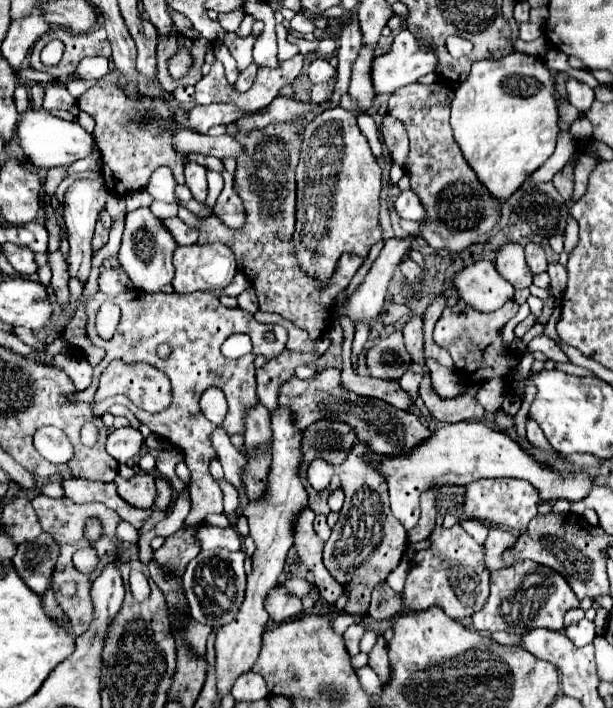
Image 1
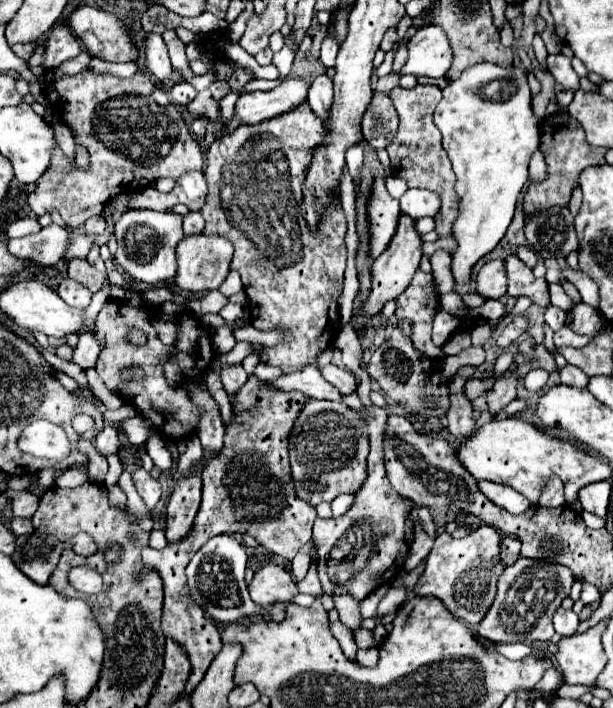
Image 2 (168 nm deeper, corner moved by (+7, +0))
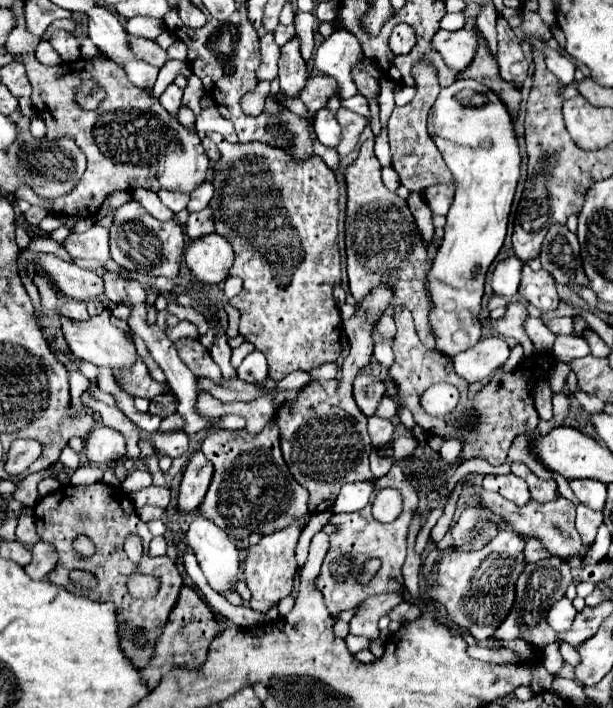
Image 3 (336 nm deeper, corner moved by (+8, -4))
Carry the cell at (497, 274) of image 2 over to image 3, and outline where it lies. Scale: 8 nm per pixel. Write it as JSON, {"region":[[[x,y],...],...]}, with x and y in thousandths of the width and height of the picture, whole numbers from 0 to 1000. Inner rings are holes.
{"region":[[[829,362],[825,367],[812,370],[809,381],[806,381],[806,390],[803,390],[806,415],[822,418],[825,424],[842,421],[845,404],[848,404],[852,376],[855,376],[855,370],[848,370],[848,364],[842,364],[842,362]]]}

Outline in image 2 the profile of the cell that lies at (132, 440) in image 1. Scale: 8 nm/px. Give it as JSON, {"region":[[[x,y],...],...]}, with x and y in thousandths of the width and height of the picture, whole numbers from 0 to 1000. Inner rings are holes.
{"region":[[[171,602],[158,619],[155,619],[155,633],[162,636],[162,641],[168,641],[171,647],[175,644],[184,644],[194,638],[194,610],[184,605],[184,602]]]}

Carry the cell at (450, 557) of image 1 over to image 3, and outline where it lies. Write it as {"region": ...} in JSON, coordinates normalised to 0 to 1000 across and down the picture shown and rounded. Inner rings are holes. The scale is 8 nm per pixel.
{"region":[[[822,746],[786,777],[747,782],[734,777],[724,791],[711,797],[715,805],[705,811],[708,825],[701,828],[698,842],[721,853],[731,870],[780,907],[799,904],[809,893],[809,884],[816,884],[816,879],[822,879],[835,862],[835,850],[842,845],[842,816],[858,799],[855,766],[855,757]]]}

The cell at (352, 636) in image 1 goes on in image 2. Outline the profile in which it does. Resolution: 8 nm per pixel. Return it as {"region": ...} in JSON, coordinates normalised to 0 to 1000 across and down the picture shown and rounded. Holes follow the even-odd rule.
{"region":[[[595,887],[576,890],[576,901],[579,901],[582,915],[602,915],[602,912],[608,912],[608,898],[605,898],[605,893],[595,890]]]}

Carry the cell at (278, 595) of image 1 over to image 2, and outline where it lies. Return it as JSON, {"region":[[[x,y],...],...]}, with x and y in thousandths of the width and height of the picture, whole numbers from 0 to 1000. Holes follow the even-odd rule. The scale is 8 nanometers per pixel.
{"region":[[[432,797],[426,805],[416,808],[406,825],[406,839],[416,853],[442,859],[445,853],[475,853],[488,833],[462,799]]]}

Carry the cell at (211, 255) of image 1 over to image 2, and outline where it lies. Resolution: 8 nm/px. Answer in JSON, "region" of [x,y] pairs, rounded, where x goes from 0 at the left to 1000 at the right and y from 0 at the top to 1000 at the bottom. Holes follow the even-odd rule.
{"region":[[[305,333],[289,345],[289,387],[285,404],[308,412],[338,412],[357,407],[374,387],[374,373],[380,364],[380,347],[361,333]]]}

